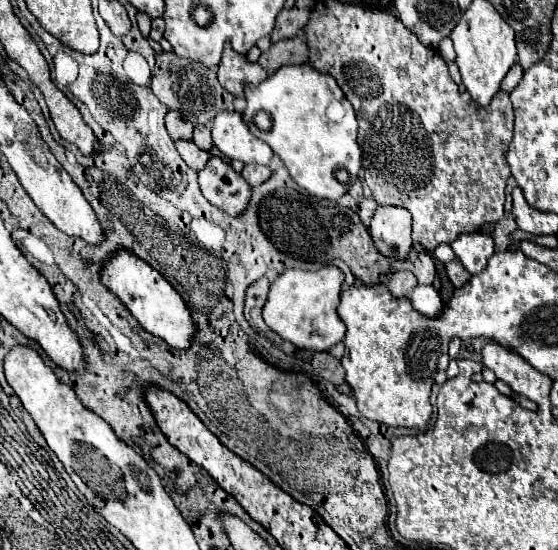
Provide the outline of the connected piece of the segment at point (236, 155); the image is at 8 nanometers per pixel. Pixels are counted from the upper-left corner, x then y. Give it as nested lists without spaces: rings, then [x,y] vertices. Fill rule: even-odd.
[[[225,110],[217,114],[217,118],[213,118],[211,134],[217,150],[229,160],[241,160],[243,164],[269,164],[273,158],[273,150],[249,132],[239,112]]]

